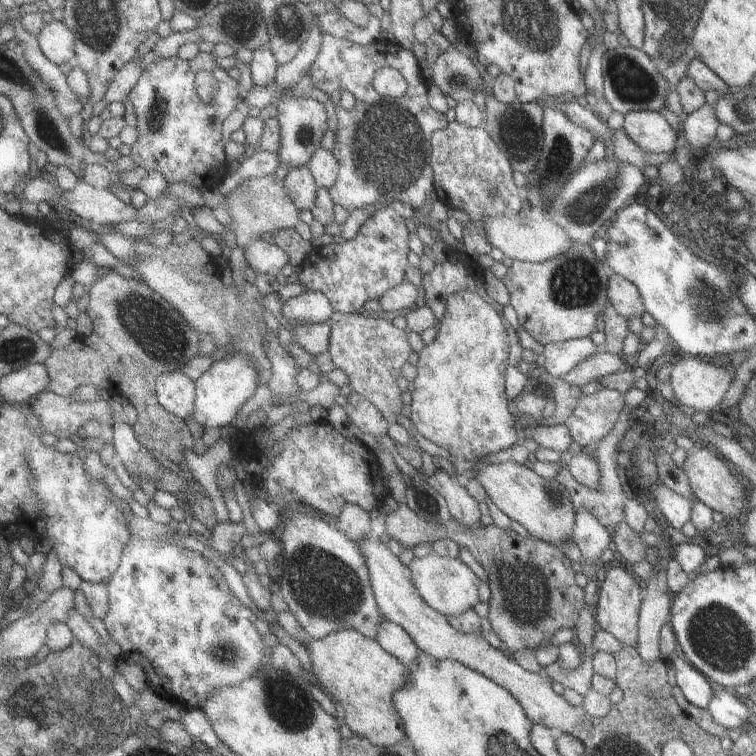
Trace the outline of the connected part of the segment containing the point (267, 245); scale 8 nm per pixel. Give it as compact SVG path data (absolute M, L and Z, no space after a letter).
M256 240L245 250L245 257L249 266L257 274L271 274L275 276L281 272L287 264L290 264L290 254L282 246L274 242Z

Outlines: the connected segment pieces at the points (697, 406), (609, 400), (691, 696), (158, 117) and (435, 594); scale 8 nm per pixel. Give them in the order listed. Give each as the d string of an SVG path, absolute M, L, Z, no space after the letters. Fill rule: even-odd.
M677 357L672 365L670 384L677 406L690 412L703 411L715 415L735 376L732 366L718 366L702 358Z
M603 389L583 395L565 421L566 428L582 448L597 446L615 428L625 407L624 395L618 390Z
M676 653L670 654L666 662L671 670L673 685L680 688L690 704L706 709L710 696L714 696L709 680Z
M202 49L193 60L182 60L180 56L175 55L146 66L143 76L129 97L139 118L139 139L132 146L131 153L138 167L144 167L150 172L157 170L169 182L186 182L202 191L226 186L229 183L223 176L225 169L229 167L229 159L227 142L224 142L222 130L230 114L242 104L242 97L239 96L240 82L232 78L228 70L218 66L216 58L217 55L212 50ZM201 72L210 72L218 78L218 94L208 104L202 100L202 94L198 92L197 78Z
M430 552L422 558L414 556L407 568L410 570L412 584L420 598L426 602L427 606L447 618L474 609L479 602L478 583L480 580L459 558L442 557Z

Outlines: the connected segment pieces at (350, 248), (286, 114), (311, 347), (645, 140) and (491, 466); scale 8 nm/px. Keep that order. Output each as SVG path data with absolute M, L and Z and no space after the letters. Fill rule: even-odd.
M383 206L376 210L360 226L356 236L347 242L331 244L323 247L316 247L310 260L306 260L304 265L299 268L299 282L308 284L311 291L321 291L333 302L334 310L346 313L361 313L363 306L367 301L380 300L386 292L393 290L398 284L404 282L406 270L410 267L407 260L409 250L409 231L406 227L405 220L394 209L389 206ZM318 262L318 273L320 276L310 276L310 264Z
M283 95L276 101L279 107L278 119L282 128L282 146L279 152L282 162L288 167L303 167L314 159L318 150L322 148L322 138L326 136L326 132L330 130L328 126L328 110L327 104L323 104L311 97L298 98L290 95Z
M329 322L295 324L291 326L294 340L298 342L308 353L320 355L329 351L333 329Z
M638 111L624 116L622 132L642 150L652 153L673 152L682 142L681 134L668 124L663 113Z
M484 456L468 462L468 476L478 480L486 490L486 496L512 521L519 523L531 537L552 542L560 547L562 542L572 540L572 524L576 518L576 508L570 502L566 488L554 478L541 478L529 464L513 462L491 463Z

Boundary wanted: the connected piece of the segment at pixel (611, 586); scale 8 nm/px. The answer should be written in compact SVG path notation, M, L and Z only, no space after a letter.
M604 563L600 575L598 601L596 606L593 606L597 627L612 634L616 640L620 640L625 646L634 647L638 633L636 624L644 596L644 591L636 580L637 576L633 574L631 569L614 568L608 563Z

